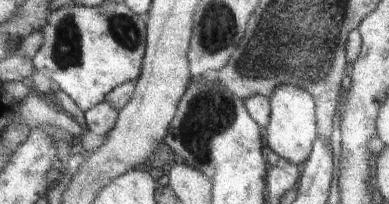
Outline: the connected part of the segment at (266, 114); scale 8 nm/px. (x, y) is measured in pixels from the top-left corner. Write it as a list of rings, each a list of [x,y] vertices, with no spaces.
[[[284,84],[268,99],[263,95],[255,95],[245,100],[248,111],[259,124],[266,128],[269,147],[272,151],[292,163],[304,164],[311,158],[316,140],[320,136],[319,106],[315,97],[297,85]]]

